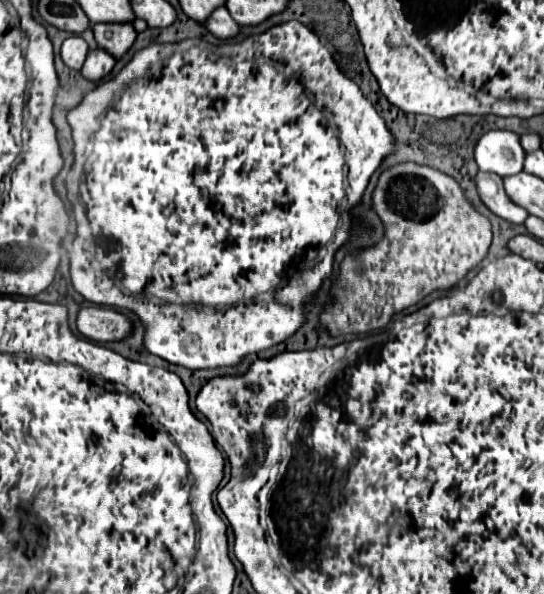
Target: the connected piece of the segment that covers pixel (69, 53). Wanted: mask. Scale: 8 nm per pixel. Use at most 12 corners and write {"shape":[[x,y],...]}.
{"shape":[[69,36],[61,46],[65,66],[81,70],[87,58],[87,42]]}

